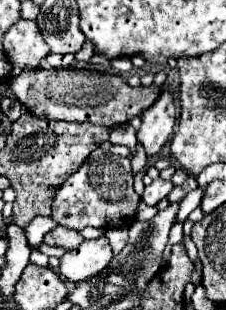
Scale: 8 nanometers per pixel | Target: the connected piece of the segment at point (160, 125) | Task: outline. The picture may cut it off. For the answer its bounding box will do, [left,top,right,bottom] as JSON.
[137,89,175,155]

